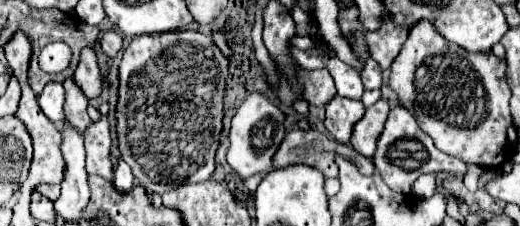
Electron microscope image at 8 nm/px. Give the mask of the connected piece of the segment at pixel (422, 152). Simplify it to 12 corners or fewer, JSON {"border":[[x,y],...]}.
{"border":[[395,104],[373,156],[391,190],[423,174],[465,176]]}

